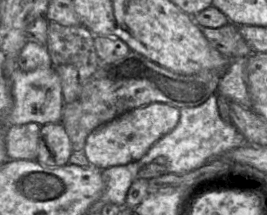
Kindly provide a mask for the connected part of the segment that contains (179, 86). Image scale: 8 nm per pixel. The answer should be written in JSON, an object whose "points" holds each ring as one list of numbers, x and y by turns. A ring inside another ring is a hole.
{"points":[[130,51,112,63,101,63,94,75,94,87,87,100,66,103,62,110,64,126,73,151,82,152,88,135,101,125,122,114,151,103,164,103,178,109,196,107,217,91,226,68,204,70,193,75,175,73,143,55]]}

